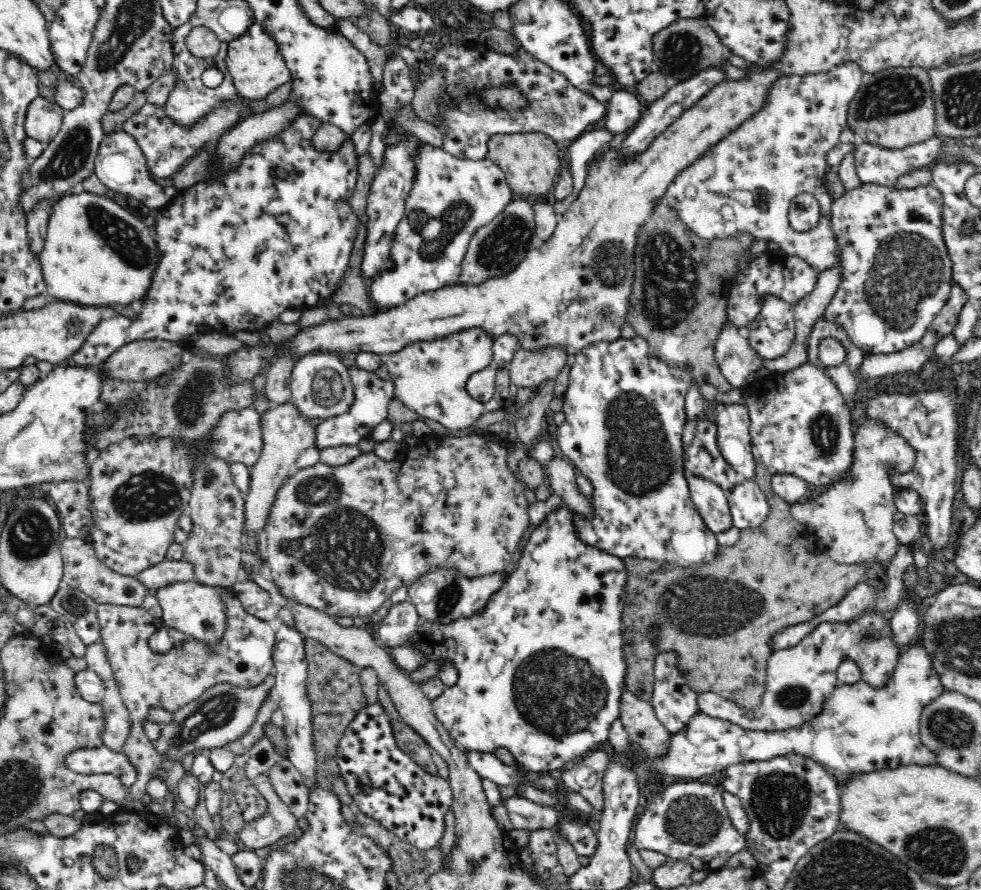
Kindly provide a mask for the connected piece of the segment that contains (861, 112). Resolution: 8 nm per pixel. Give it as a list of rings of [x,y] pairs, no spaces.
[[[920,67],[889,68],[874,74],[862,75],[858,92],[850,103],[846,130],[852,129],[859,142],[900,150],[932,138],[936,133],[935,118],[934,97],[928,71]]]

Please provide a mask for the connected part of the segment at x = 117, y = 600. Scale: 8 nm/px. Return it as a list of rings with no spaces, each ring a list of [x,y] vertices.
[[[66,537],[60,546],[63,558],[63,584],[78,589],[92,600],[101,604],[141,607],[144,596],[149,592],[134,576],[124,576],[108,568],[96,556],[89,540]]]

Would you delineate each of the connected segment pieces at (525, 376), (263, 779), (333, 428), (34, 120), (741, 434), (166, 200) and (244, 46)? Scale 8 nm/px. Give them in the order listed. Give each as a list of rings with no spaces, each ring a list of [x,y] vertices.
[[[544,346],[530,351],[521,348],[508,368],[510,381],[518,387],[536,388],[544,381],[556,380],[567,366],[569,355],[565,346]]]
[[[267,774],[257,777],[255,787],[267,802],[266,812],[249,822],[238,836],[242,844],[254,852],[271,847],[296,832],[297,820],[290,807],[278,797]]]
[[[355,366],[349,368],[349,376],[355,390],[354,402],[344,414],[321,419],[315,423],[315,446],[318,449],[357,445],[364,436],[370,436],[372,428],[387,420],[388,404],[395,398],[394,381],[382,380],[375,372],[367,372]]]
[[[38,95],[27,108],[25,116],[27,136],[46,146],[58,134],[64,114],[62,107],[53,100]]]
[[[717,402],[713,412],[716,423],[716,442],[728,465],[743,480],[752,480],[756,474],[756,453],[751,443],[750,415],[746,405]]]
[[[123,130],[120,132],[108,132],[100,143],[98,154],[95,158],[94,173],[110,190],[124,192],[127,196],[140,200],[142,204],[150,208],[162,208],[167,206],[179,193],[172,185],[167,188],[154,181],[146,164],[146,157],[138,143]]]
[[[254,23],[244,36],[229,42],[227,50],[227,72],[233,78],[237,96],[242,100],[265,99],[278,86],[290,81],[290,71],[282,58],[282,53],[274,39],[269,38],[263,26]]]

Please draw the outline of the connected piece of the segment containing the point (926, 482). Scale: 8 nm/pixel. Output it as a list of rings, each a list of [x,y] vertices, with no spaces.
[[[949,389],[942,391],[918,392],[911,396],[881,394],[869,400],[867,418],[875,418],[887,424],[894,432],[906,439],[916,451],[916,462],[911,471],[894,473],[891,481],[897,490],[906,489],[918,492],[924,506],[922,518],[925,521],[925,533],[928,537],[927,554],[930,556],[944,553],[953,547],[952,506],[956,496],[956,478],[958,478],[958,416],[956,406],[960,400]]]

